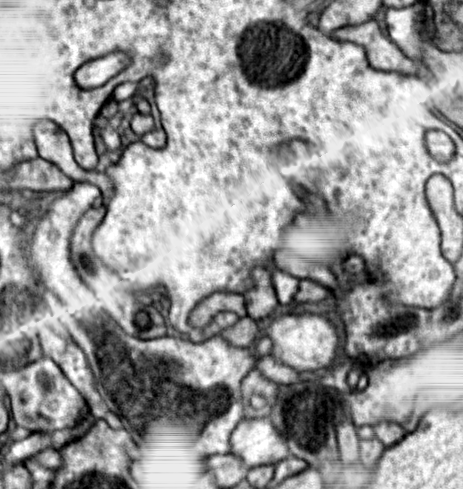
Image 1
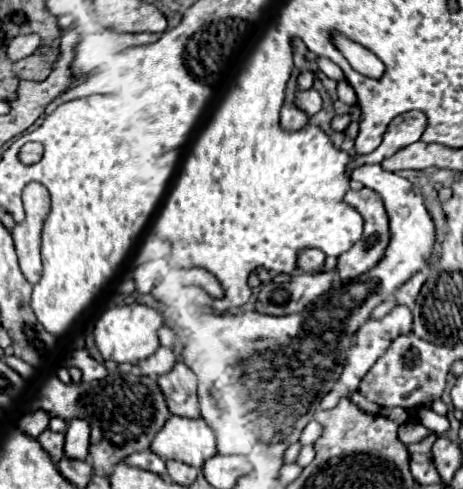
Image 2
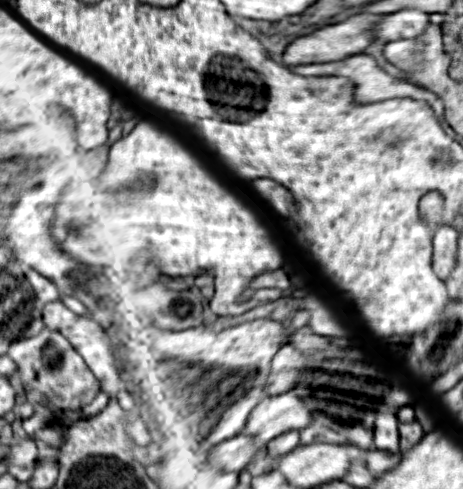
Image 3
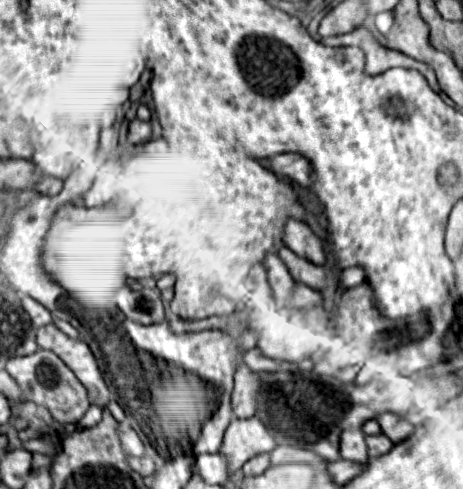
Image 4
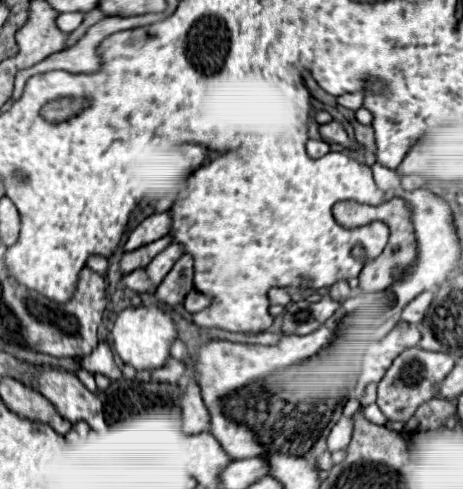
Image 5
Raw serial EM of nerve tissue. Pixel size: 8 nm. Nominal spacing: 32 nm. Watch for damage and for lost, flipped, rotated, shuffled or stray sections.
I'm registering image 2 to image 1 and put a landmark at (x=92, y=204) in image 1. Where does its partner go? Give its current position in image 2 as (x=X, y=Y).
(x=359, y=189)

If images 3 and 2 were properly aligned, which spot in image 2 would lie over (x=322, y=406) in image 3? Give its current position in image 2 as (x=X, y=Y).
(x=144, y=430)

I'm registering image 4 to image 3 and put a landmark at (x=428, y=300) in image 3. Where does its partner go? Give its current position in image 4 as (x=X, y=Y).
(x=440, y=282)

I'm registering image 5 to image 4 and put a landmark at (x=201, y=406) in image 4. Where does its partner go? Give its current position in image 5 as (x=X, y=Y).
(x=249, y=412)

